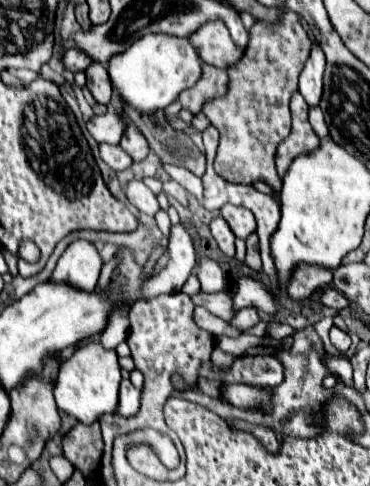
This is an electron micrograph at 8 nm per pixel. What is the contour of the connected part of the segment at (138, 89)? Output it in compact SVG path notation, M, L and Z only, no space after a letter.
M149 34L109 60L109 76L115 92L127 104L139 112L153 112L167 108L183 90L197 84L201 78L201 58L189 38Z

